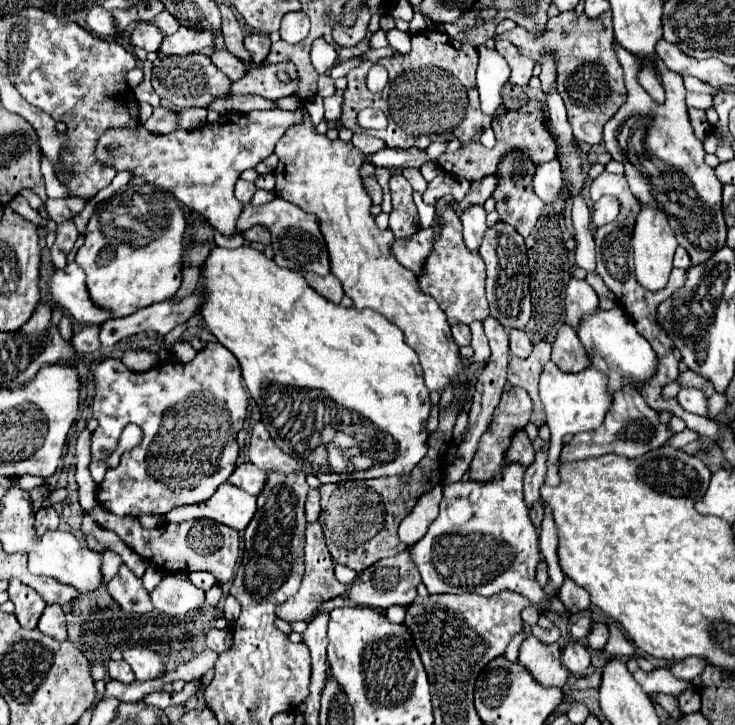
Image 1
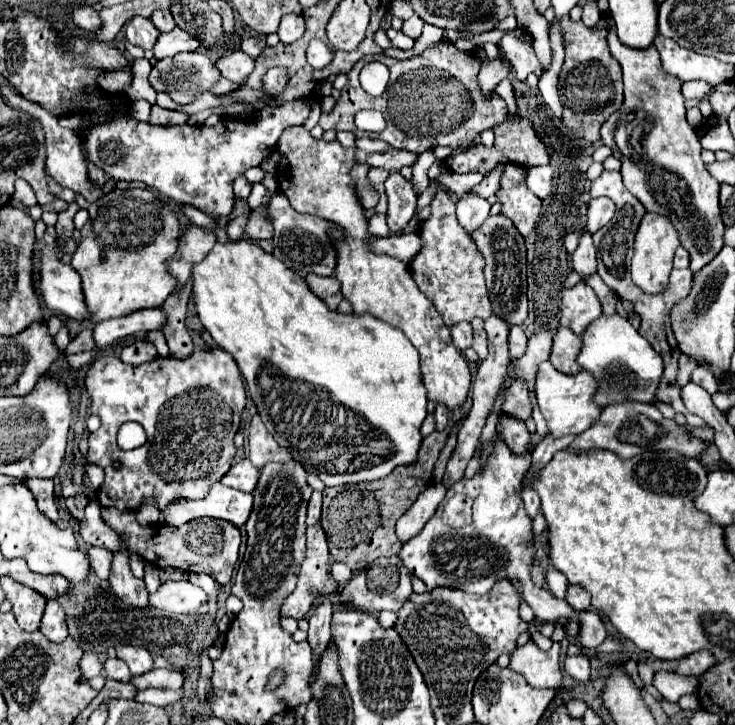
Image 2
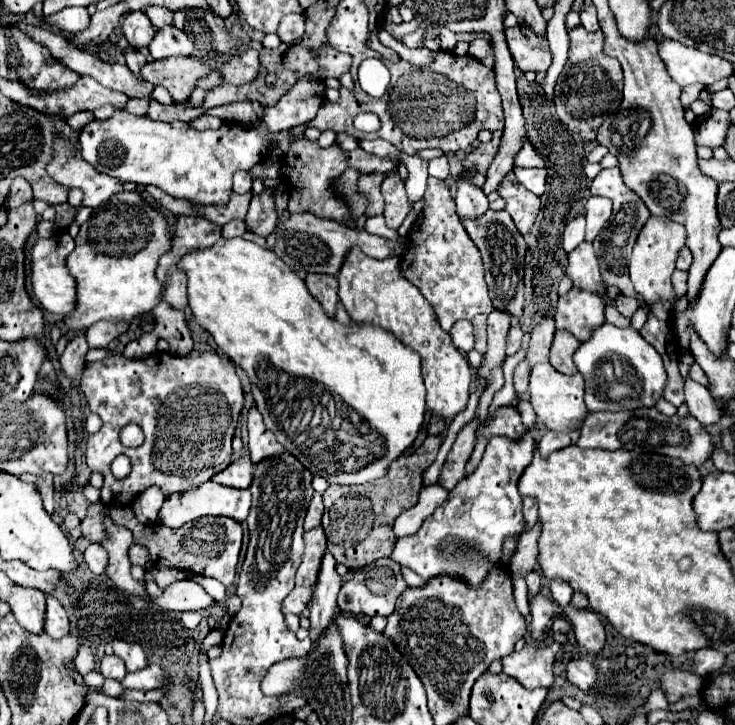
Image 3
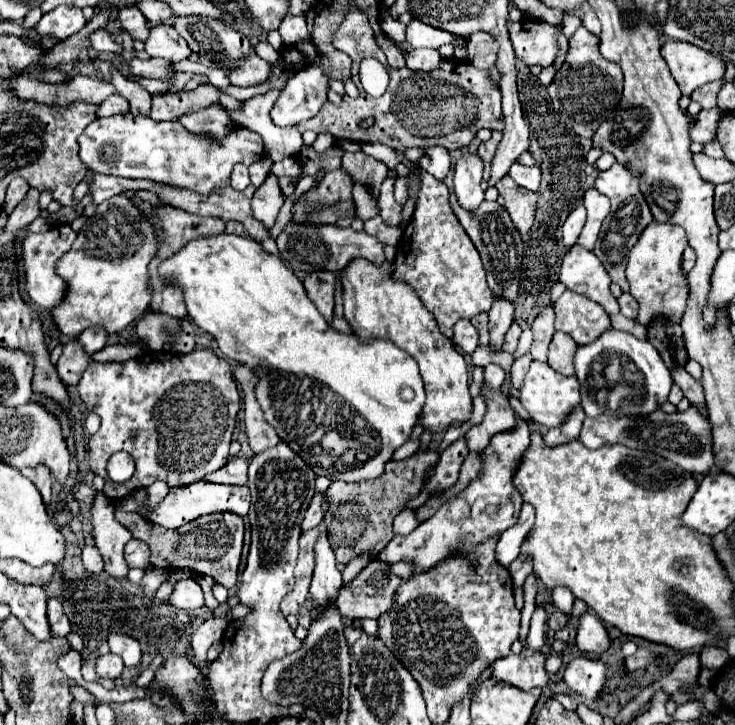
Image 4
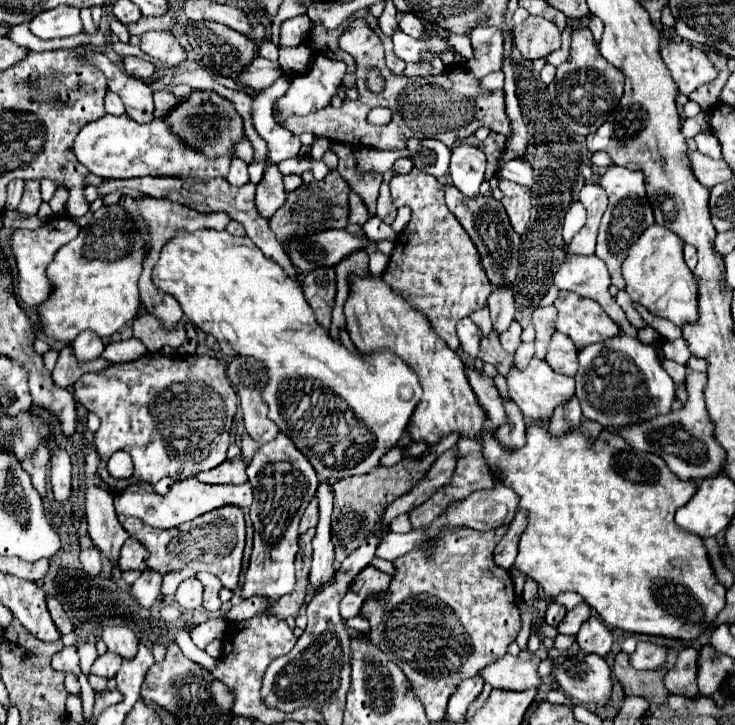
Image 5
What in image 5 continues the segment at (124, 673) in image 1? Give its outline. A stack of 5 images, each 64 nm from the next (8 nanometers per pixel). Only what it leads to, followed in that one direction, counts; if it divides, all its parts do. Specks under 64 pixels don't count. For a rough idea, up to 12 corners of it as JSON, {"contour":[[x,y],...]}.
{"contour":[[106,652],[96,658],[92,674],[114,678],[122,656]]}

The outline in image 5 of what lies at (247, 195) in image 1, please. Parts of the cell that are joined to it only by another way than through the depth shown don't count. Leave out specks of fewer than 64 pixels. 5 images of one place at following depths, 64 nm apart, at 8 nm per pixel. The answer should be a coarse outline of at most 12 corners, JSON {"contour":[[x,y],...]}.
{"contour":[[232,160],[228,182],[232,186],[248,184],[246,164]]}

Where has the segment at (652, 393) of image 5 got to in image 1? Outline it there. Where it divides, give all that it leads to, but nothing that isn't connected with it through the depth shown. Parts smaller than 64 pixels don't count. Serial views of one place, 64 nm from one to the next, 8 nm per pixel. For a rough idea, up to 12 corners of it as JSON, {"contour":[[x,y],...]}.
{"contour":[[620,306],[578,324],[610,394],[656,372],[652,346]]}

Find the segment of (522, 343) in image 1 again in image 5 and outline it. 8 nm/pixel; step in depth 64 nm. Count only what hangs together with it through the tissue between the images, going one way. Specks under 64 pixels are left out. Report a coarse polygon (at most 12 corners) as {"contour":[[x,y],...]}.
{"contour":[[514,320],[500,344],[508,352],[516,352],[520,344],[520,324]]}

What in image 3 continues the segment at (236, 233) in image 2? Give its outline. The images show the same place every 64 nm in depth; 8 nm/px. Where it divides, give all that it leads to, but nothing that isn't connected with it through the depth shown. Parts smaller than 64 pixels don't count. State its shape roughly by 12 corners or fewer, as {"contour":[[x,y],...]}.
{"contour":[[232,220],[222,228],[224,238],[236,238],[246,232],[244,220]]}

